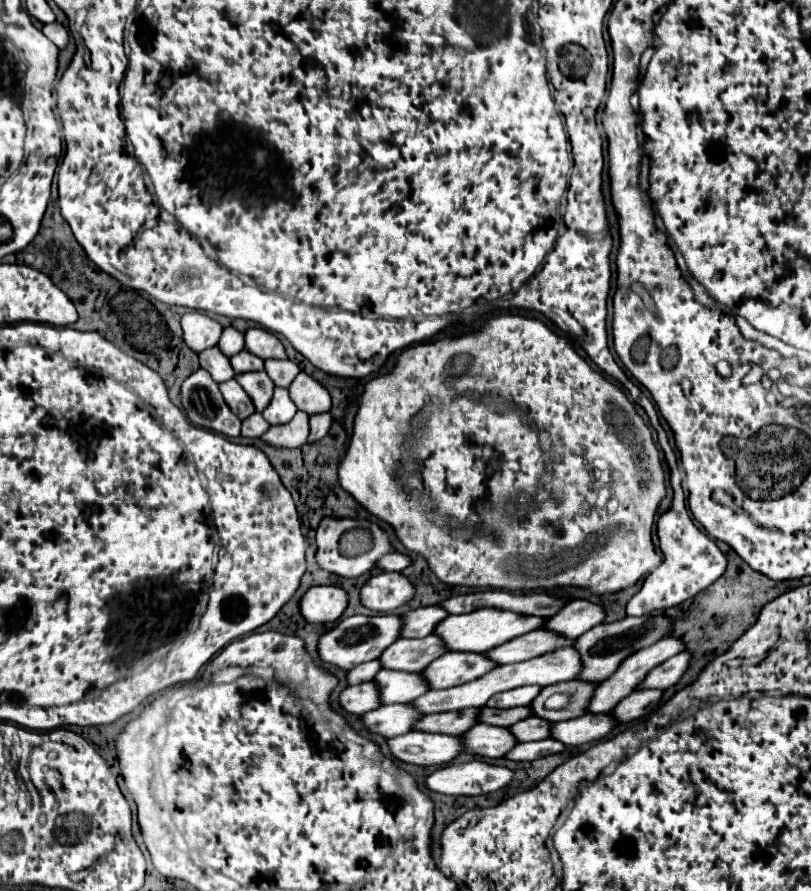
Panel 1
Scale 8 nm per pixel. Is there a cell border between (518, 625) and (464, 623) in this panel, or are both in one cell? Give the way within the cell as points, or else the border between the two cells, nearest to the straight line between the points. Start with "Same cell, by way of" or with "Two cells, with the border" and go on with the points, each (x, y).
Same cell, by way of (496, 636)

